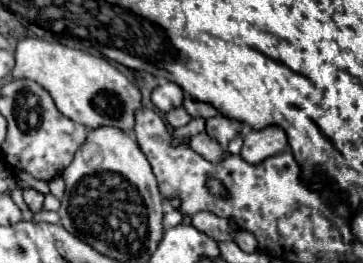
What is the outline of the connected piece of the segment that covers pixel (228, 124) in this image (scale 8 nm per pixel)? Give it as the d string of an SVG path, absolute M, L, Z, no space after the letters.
M218 114L210 120L206 120L206 132L226 150L228 142L242 134L242 122L226 118L224 114Z

